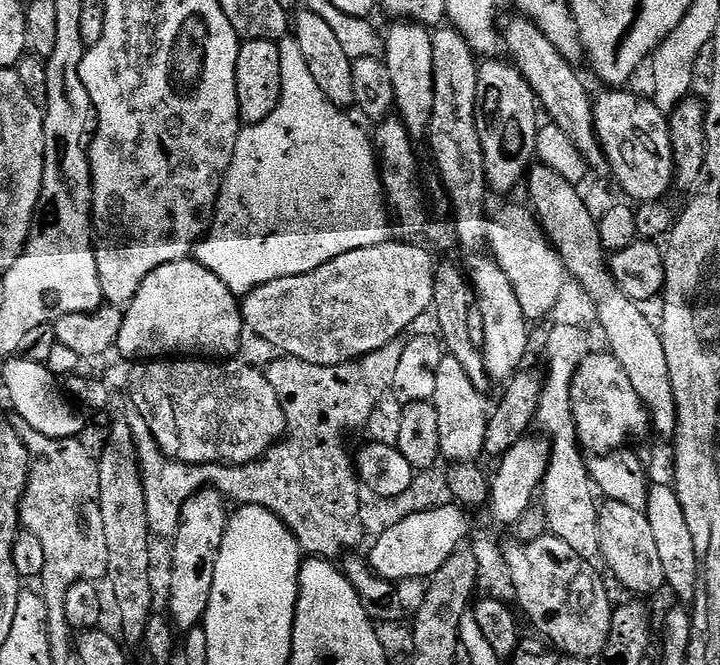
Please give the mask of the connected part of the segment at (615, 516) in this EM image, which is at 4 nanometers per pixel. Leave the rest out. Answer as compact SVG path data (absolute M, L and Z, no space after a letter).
M607 499L598 511L599 555L609 564L609 570L620 579L628 590L640 594L652 594L667 587L668 572L665 569L662 552L649 522L647 513L627 501Z

